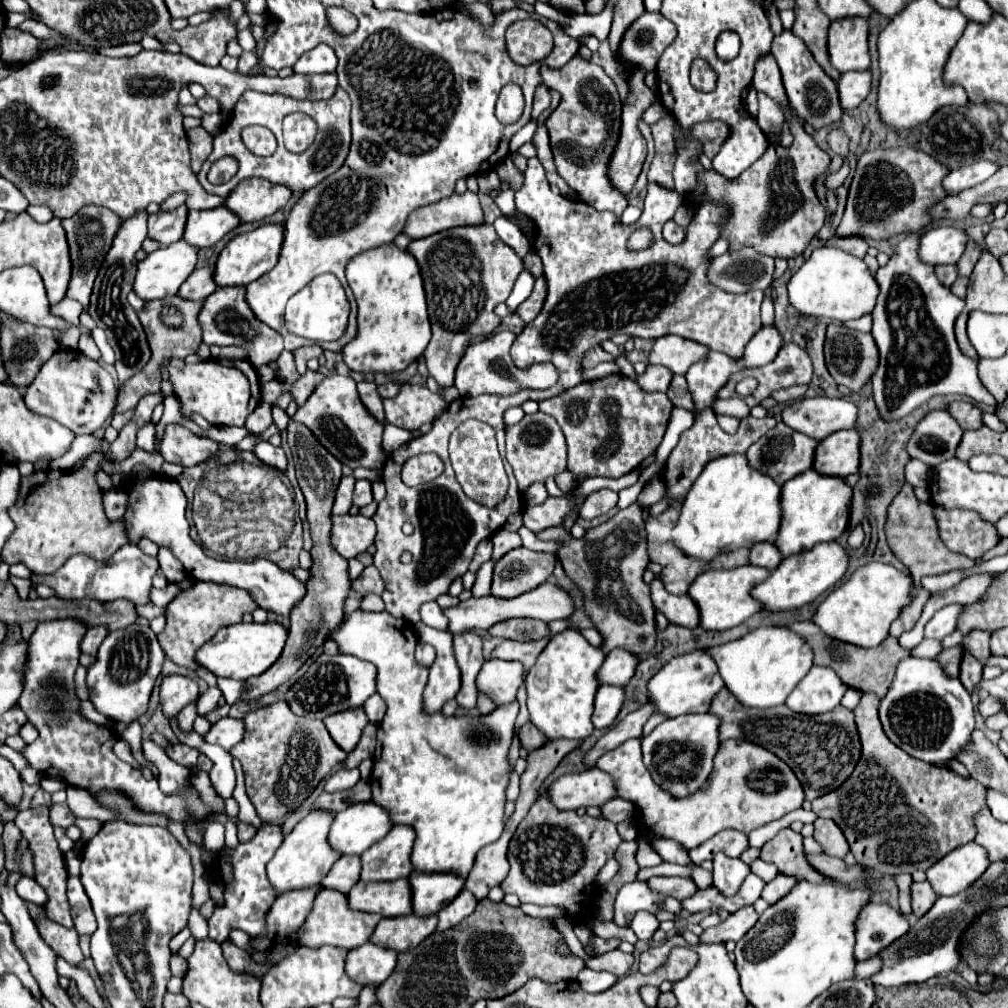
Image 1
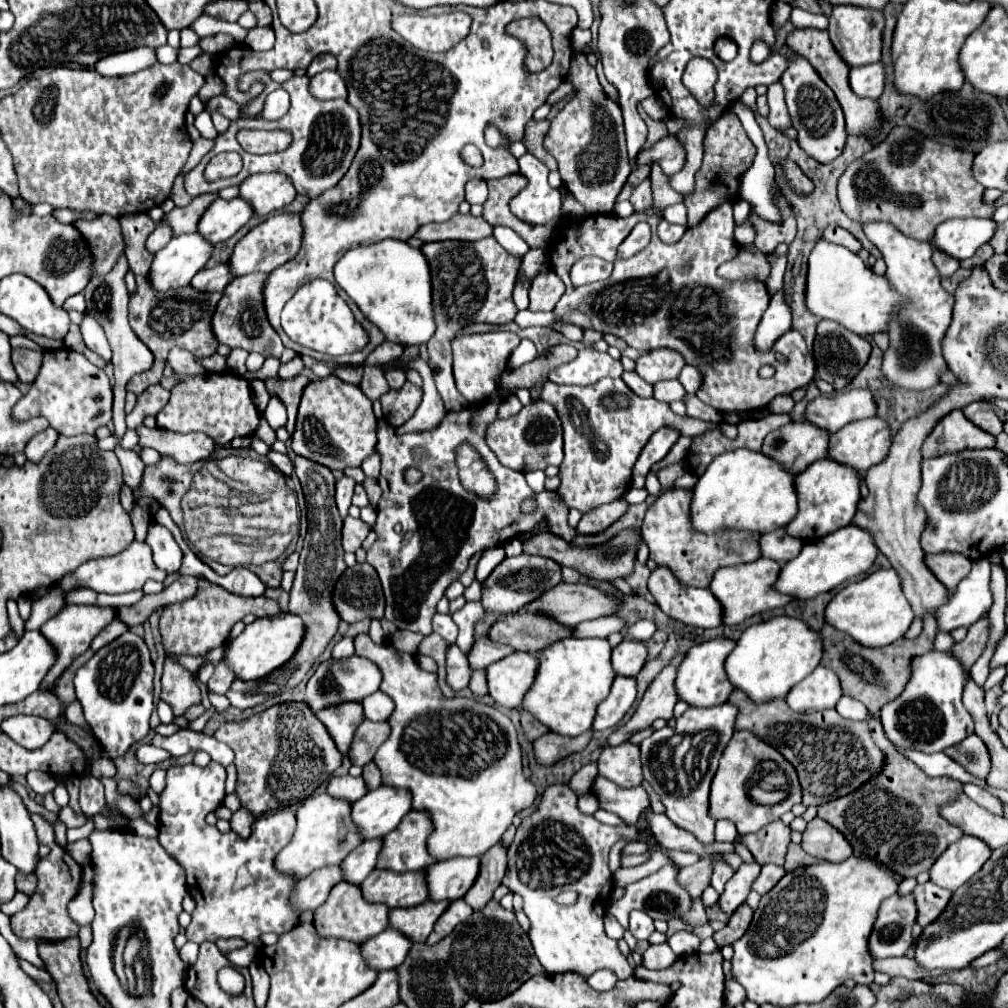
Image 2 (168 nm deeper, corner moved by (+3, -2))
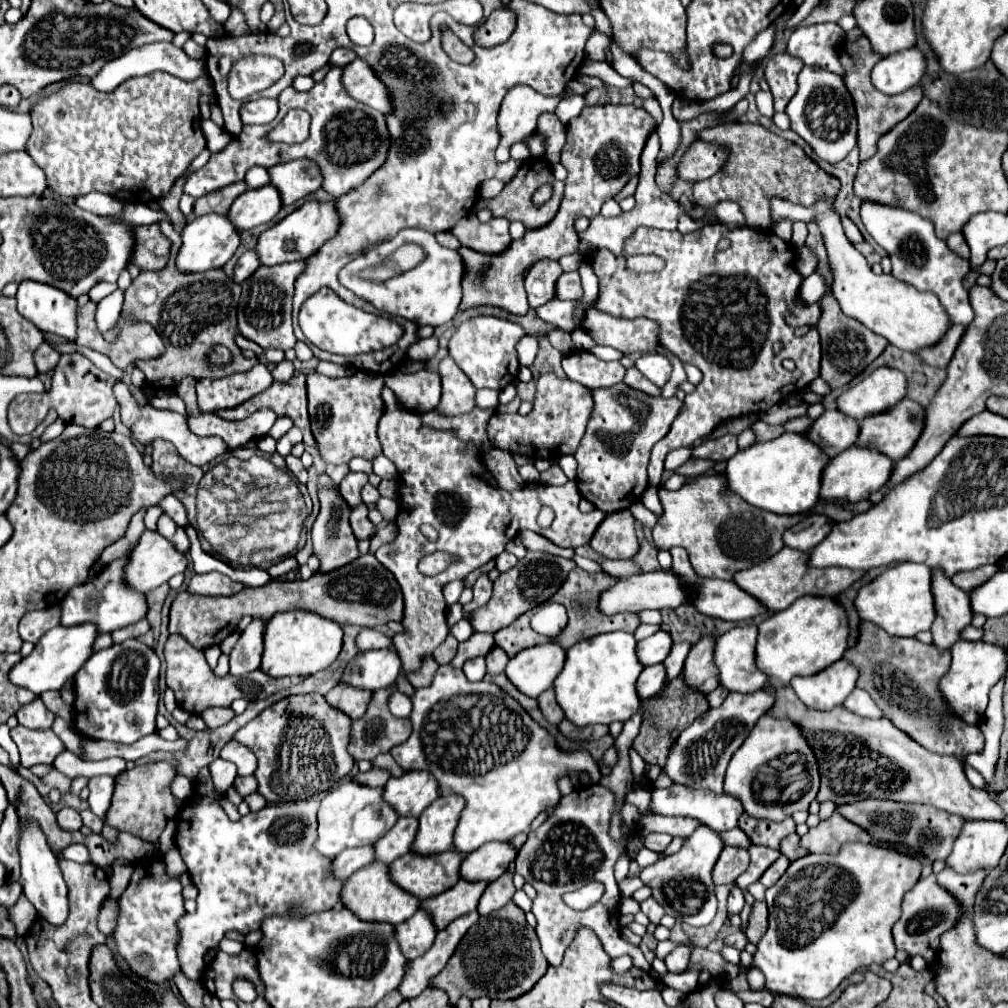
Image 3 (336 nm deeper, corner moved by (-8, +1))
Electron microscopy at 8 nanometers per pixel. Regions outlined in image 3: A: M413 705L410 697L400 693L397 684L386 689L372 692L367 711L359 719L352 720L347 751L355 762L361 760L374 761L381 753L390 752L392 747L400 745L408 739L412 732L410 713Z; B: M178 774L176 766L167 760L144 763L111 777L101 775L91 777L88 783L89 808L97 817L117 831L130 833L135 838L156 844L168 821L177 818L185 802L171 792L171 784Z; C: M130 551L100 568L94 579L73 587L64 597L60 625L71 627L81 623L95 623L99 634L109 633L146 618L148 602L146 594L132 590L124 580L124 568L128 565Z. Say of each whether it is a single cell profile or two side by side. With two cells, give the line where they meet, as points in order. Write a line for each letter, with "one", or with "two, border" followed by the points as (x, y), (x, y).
A: two, border (397, 689), (389, 697), (388, 708), (396, 716), (409, 718)
B: two, border (114, 778), (110, 805), (106, 809), (103, 819)
C: one

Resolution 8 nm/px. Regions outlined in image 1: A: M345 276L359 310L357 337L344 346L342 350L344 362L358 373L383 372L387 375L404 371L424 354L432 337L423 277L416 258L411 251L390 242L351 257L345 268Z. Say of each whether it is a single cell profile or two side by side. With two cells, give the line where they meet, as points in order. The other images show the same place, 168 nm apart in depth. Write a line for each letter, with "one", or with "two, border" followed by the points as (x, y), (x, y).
A: one

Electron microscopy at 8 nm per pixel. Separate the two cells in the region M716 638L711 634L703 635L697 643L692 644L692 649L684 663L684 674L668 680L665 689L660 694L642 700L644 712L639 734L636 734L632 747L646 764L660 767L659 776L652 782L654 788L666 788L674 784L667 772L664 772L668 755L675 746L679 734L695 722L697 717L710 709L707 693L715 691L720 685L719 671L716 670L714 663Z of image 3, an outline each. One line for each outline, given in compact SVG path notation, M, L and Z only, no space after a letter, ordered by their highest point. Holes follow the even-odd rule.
M703 635L692 649L684 663L685 681L702 693L711 693L720 685L719 671L714 663L716 636Z
M682 674L674 679L668 680L665 689L660 694L655 694L653 697L642 700L642 706L644 706L644 712L642 714L640 730L639 734L636 734L633 740L632 747L639 753L638 755L643 758L646 764L654 764L660 767L659 776L652 782L653 787L671 787L674 781L670 779L667 772L664 772L668 755L673 746L675 746L679 734L695 722L697 717L700 717L710 709L707 694L691 687L685 681L684 674Z

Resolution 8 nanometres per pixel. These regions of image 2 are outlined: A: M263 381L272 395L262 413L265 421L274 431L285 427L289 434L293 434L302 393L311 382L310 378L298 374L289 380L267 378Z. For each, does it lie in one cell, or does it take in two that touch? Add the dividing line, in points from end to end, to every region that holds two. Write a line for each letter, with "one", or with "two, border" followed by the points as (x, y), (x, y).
A: two, border (272, 396), (276, 396), (284, 405), (286, 410), (285, 426)

